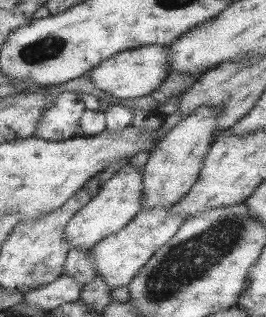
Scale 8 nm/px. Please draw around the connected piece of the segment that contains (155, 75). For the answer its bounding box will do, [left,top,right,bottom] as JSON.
[88,45,170,99]

